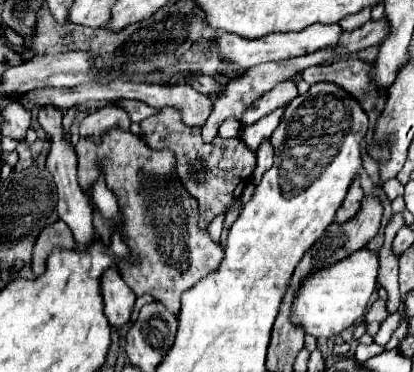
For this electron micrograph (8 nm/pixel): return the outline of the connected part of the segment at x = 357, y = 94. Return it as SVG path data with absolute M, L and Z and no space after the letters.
M339 59L329 65L317 65L317 67L305 69L301 73L301 79L309 85L315 85L319 81L329 81L329 83L335 83L341 89L345 89L365 109L365 113L369 117L367 135L373 135L375 133L373 127L375 127L379 113L385 107L387 93L377 91L371 85L369 69L371 69L371 65L361 59Z

